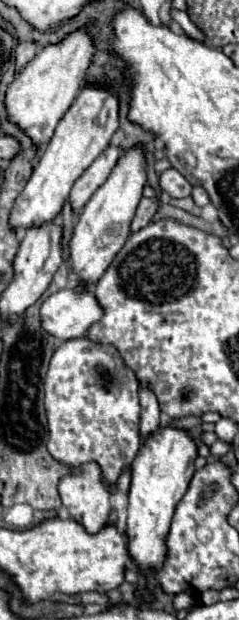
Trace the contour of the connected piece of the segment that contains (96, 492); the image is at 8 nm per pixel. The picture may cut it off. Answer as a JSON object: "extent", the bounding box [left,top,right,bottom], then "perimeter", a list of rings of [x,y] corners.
{"extent":[58,461,112,533],"perimeter":[[[88,461],[64,475],[58,483],[58,491],[68,515],[82,523],[88,533],[96,533],[106,525],[112,511],[110,489],[96,461]]]}

